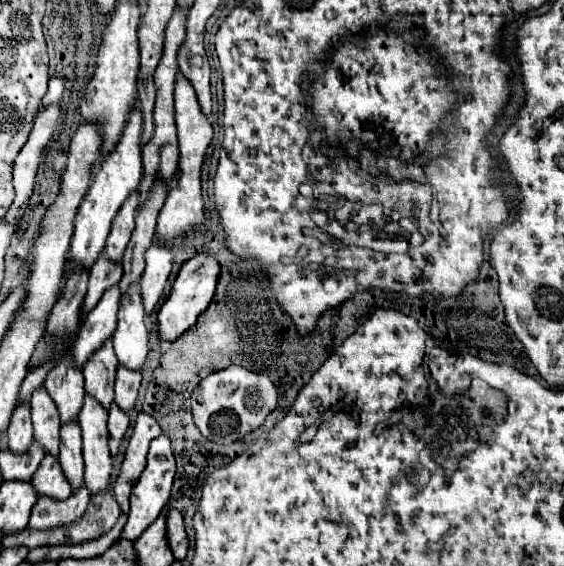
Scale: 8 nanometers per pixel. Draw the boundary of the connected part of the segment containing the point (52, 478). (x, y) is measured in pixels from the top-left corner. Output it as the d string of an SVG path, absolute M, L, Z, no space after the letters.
M44 456L38 472L34 474L34 480L30 480L38 496L50 496L52 500L66 500L72 494L70 484L66 484L66 478L62 476L62 468L58 460L50 460L50 456Z

